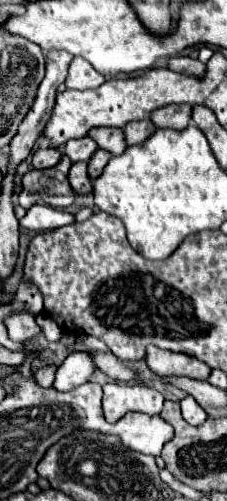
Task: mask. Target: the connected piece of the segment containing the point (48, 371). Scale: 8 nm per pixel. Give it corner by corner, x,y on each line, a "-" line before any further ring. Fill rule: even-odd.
47,364
47,366
39,368
37,370
37,382
39,382
39,378
43,378
45,382
39,382
39,384
41,386
51,386
53,384
53,378
55,378
55,372
57,372
57,366
55,364

